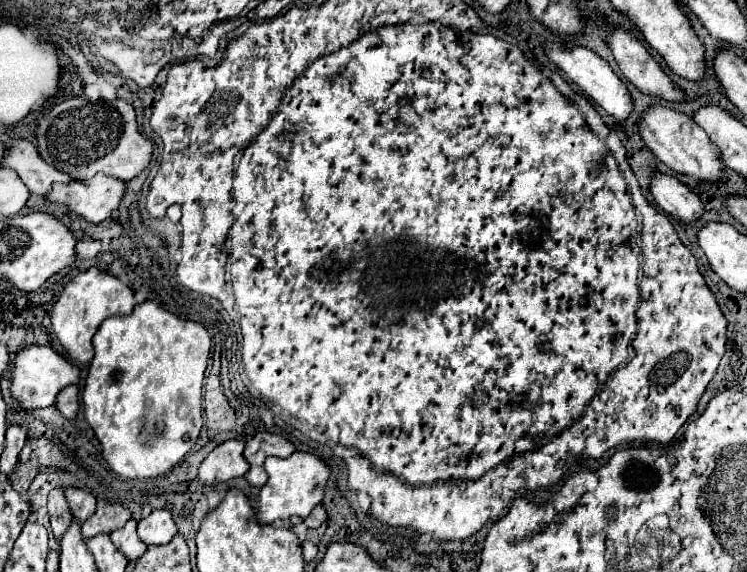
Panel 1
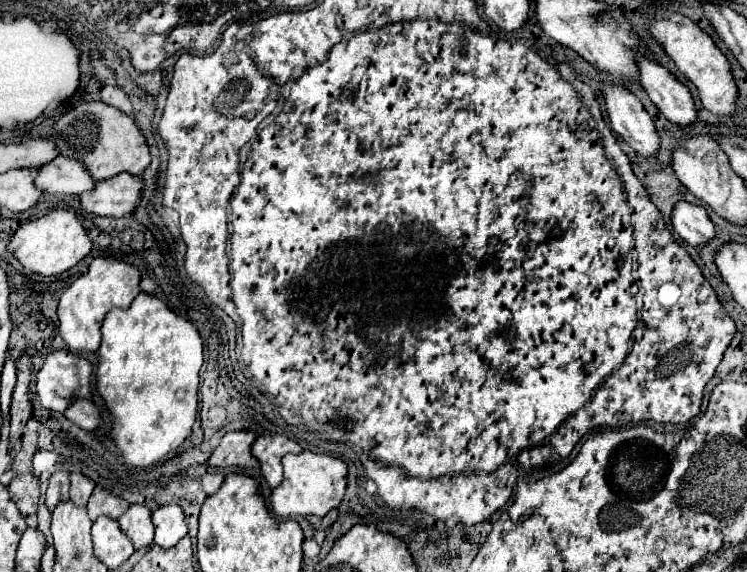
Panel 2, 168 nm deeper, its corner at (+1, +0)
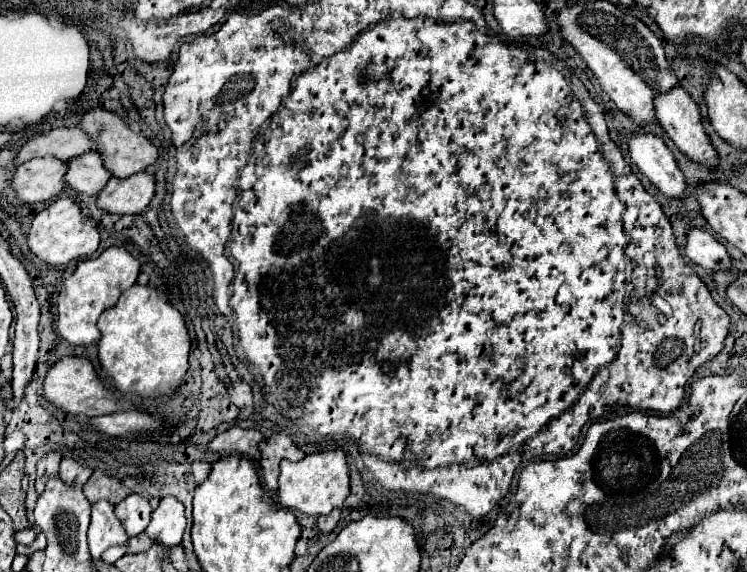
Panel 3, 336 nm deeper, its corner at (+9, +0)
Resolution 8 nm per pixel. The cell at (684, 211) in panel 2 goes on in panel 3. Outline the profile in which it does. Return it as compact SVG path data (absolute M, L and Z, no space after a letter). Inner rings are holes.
M688 229L686 241L686 255L692 263L708 269L708 271L726 271L730 269L730 253L722 243L718 243L710 233L704 229Z

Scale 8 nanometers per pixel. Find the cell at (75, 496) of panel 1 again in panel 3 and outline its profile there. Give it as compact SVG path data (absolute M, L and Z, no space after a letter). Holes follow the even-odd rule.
M64 457L62 463L60 463L60 477L68 483L68 485L78 485L82 487L88 477L92 475L92 469L90 467L82 467L80 463L76 463L74 459L68 459Z

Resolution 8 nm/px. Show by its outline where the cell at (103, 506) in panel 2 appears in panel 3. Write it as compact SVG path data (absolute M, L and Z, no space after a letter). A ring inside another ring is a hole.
M94 471L90 481L84 485L84 493L90 503L98 499L106 499L112 505L118 505L118 501L122 501L128 495L126 487L118 479L106 477L104 471Z

